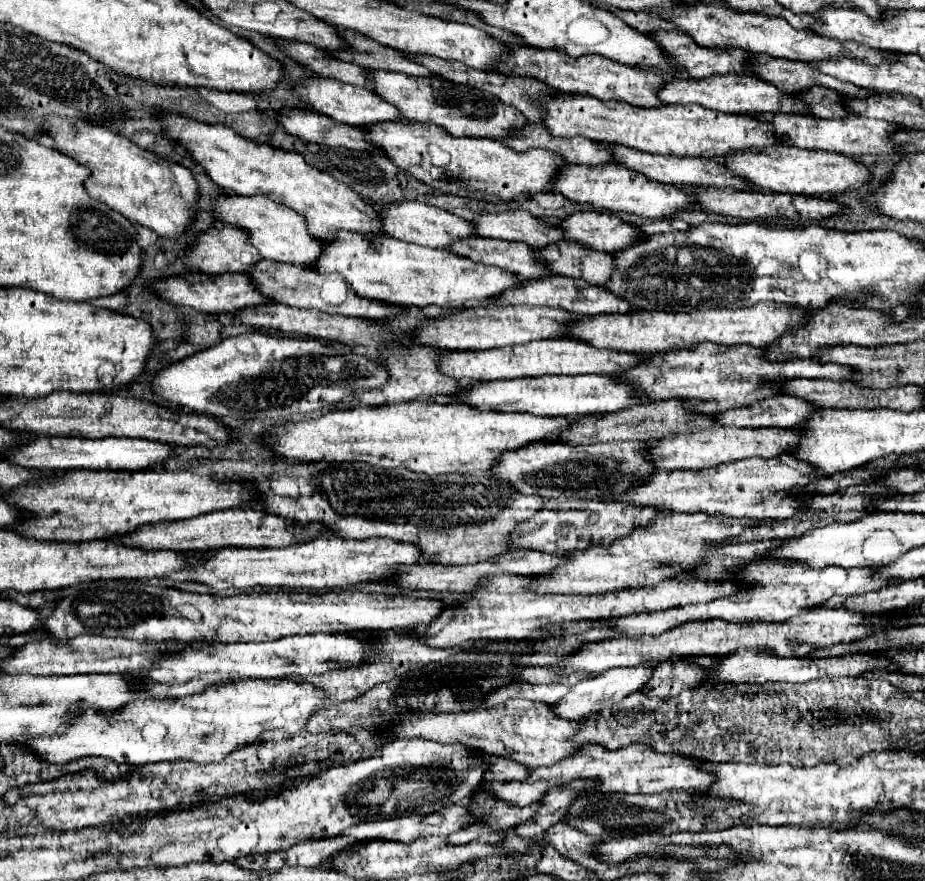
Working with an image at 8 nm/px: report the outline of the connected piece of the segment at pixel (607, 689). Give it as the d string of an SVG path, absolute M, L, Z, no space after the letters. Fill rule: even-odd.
M650 662L638 664L634 668L612 668L612 670L606 670L604 674L598 674L598 676L586 680L586 682L582 680L576 686L572 686L572 690L554 706L554 712L558 712L558 716L564 716L568 720L580 720L580 718L594 716L594 714L602 712L602 708L608 708L610 704L614 704L616 698L628 696L630 692L642 690L650 682L652 672L654 672L654 666Z

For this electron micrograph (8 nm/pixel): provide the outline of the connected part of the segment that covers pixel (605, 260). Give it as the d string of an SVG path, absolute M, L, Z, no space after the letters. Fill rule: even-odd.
M566 240L566 244L550 244L538 252L550 262L554 274L582 278L590 284L602 286L610 280L610 272L614 272L614 254L582 248L582 244L574 244L570 240Z

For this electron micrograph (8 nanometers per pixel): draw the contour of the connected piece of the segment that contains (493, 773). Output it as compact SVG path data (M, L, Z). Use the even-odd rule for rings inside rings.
M484 756L484 758L490 760L490 770L484 774L486 782L526 780L526 774L530 772L530 768L526 768L514 760L508 760L508 758L500 758L500 756Z

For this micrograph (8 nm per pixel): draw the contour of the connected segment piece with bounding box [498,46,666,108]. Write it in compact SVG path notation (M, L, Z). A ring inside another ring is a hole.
M516 46L510 50L508 62L502 64L498 70L508 76L524 76L524 78L542 80L554 90L560 90L566 94L586 94L598 100L618 100L618 102L628 102L632 106L644 106L644 108L664 106L664 102L658 100L658 92L662 90L662 86L666 86L666 80L660 74L652 74L646 70L642 72L642 70L618 64L614 60L606 60L602 56L582 56L582 58L572 60L566 54L556 52L556 50Z

